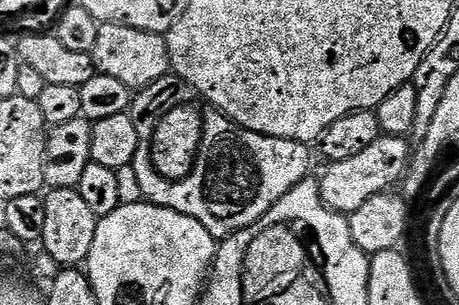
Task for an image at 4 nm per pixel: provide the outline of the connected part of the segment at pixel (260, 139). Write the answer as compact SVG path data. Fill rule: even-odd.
M175 75L162 76L139 90L131 98L130 116L136 128L136 150L130 172L136 176L136 185L144 196L141 198L202 223L217 239L253 225L277 199L299 184L308 171L307 144L240 128Z

